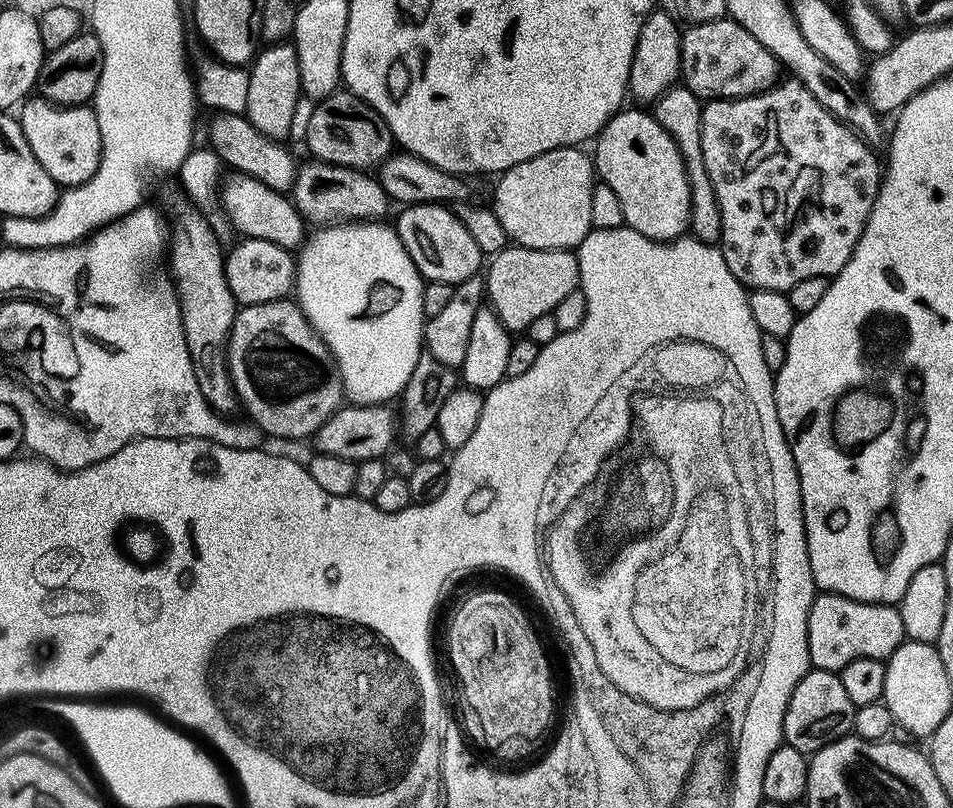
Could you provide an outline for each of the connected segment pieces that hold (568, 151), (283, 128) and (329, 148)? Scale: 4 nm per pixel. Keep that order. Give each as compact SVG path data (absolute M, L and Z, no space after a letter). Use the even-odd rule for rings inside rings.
M579 147L555 148L499 173L490 207L509 241L521 248L579 249L592 231L590 198L598 183L594 160Z
M281 42L261 47L248 68L250 87L243 115L264 136L283 141L284 135L296 120L296 107L302 101L300 75L298 74L298 54L292 42Z
M337 90L331 96L323 97L317 104L320 105L309 114L308 125L304 128L304 140L315 159L347 168L372 170L384 163L384 160L393 153L392 131L386 126L382 114L378 114L378 110L374 110L362 98L347 90Z

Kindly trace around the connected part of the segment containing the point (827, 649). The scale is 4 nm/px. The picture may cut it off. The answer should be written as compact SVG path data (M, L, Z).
M820 592L810 606L810 618L806 618L806 646L810 646L812 668L821 668L827 672L838 674L843 668L850 666L854 658L878 658L887 661L889 656L893 656L900 649L905 640L902 614L899 607L891 604L858 602L833 592Z

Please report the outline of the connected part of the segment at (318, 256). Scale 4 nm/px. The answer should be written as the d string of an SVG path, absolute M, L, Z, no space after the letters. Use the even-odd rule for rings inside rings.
M345 222L321 227L313 231L304 241L295 257L296 274L294 277L294 300L304 312L308 325L324 339L324 345L332 351L336 360L336 368L340 372L340 383L344 385L345 397L354 404L388 404L395 401L403 393L406 382L410 382L410 374L414 374L414 366L422 355L424 343L424 307L422 294L426 283L419 270L414 266L406 246L398 238L395 227L388 222Z

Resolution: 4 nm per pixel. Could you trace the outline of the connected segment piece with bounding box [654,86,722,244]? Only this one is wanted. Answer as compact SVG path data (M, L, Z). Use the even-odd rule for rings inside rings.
M673 86L654 101L654 115L674 143L684 159L684 169L688 172L690 182L690 202L692 218L690 232L695 239L704 244L716 244L722 230L722 218L718 198L714 194L714 186L710 182L710 174L706 170L706 162L702 158L702 101L689 88Z

